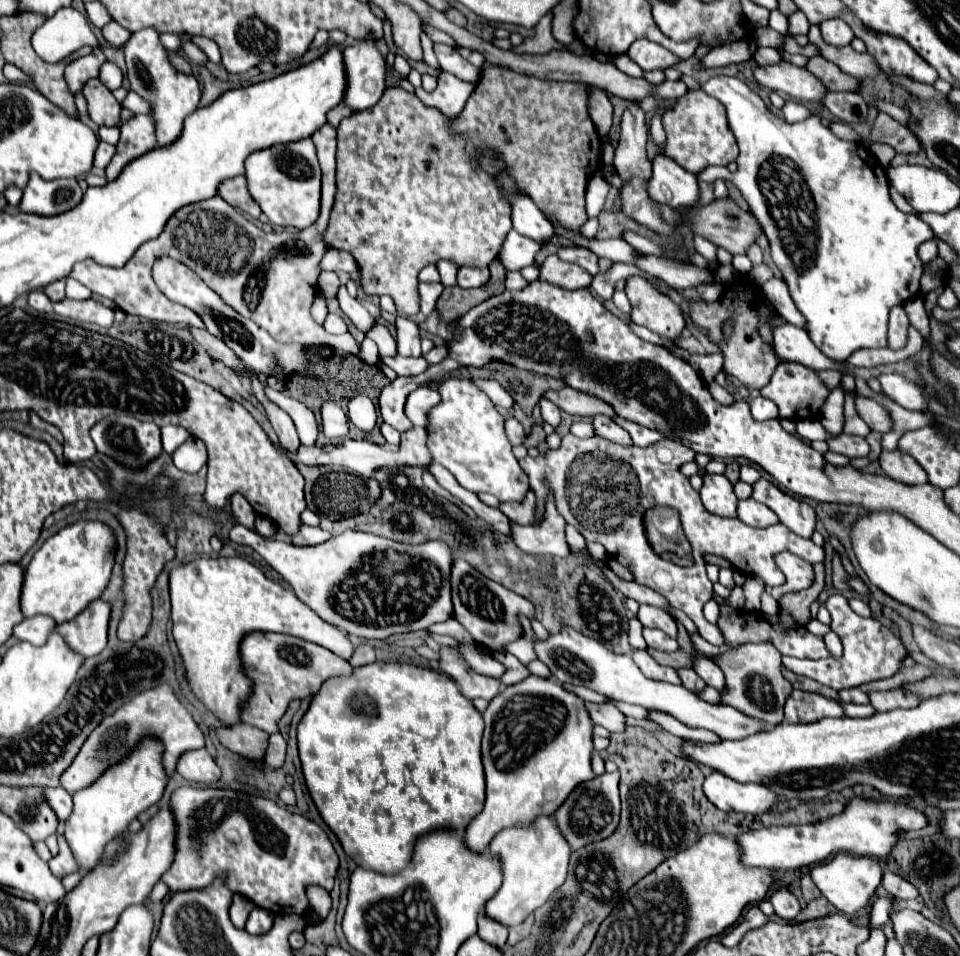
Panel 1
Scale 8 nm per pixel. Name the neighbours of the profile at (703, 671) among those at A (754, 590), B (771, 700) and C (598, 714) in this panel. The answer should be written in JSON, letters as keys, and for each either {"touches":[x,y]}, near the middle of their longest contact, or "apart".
{"A":"apart","B":{"touches":[723,674]},"C":"apart"}

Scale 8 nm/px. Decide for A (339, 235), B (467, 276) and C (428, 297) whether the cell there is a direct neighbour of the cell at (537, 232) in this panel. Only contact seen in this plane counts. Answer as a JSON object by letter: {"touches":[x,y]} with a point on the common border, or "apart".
{"A":{"touches":[526,196]},"B":"apart","C":"apart"}

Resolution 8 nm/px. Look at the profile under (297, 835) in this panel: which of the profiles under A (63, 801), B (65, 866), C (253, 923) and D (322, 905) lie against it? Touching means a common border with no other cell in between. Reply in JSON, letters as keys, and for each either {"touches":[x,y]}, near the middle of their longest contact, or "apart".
{"A":"apart","B":"apart","C":{"touches":[266,908]},"D":{"touches":[307,896]}}

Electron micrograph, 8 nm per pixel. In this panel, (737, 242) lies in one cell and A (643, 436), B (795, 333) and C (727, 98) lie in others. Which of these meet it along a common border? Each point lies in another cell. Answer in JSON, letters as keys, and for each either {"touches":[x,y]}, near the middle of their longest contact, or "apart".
{"A":"apart","B":"apart","C":{"touches":[758,220]}}

